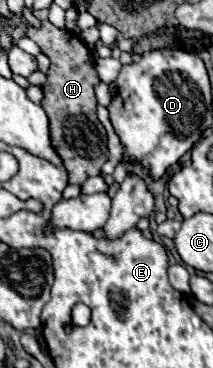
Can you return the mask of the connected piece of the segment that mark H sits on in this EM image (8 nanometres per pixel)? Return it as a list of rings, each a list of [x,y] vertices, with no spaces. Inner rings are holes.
[[[41,20],[41,28],[27,26],[25,36],[31,38],[51,60],[47,82],[43,84],[41,108],[47,112],[51,144],[63,158],[63,166],[69,174],[69,184],[83,184],[89,176],[97,176],[107,160],[107,132],[95,116],[97,98],[93,86],[99,82],[99,76],[93,66],[93,56],[81,38],[69,34],[69,30],[55,28],[49,20]]]

